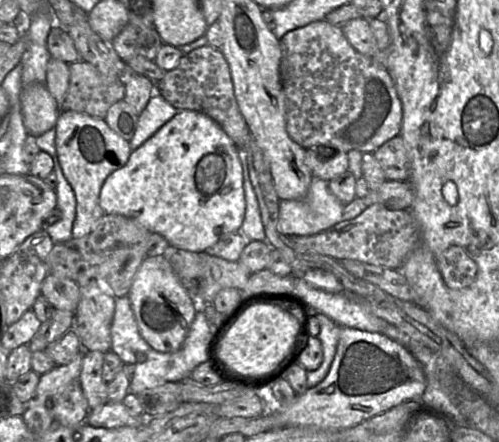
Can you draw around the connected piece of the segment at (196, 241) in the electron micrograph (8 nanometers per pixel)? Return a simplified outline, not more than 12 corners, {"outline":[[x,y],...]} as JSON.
{"outline":[[182,110],[99,194],[205,252],[240,232],[238,148]]}

